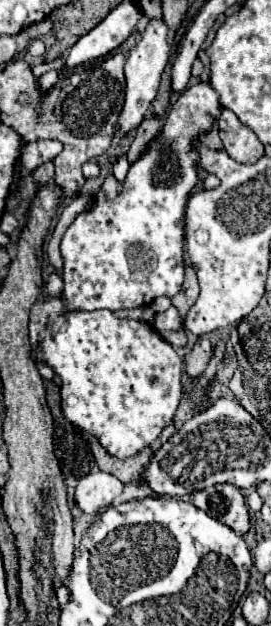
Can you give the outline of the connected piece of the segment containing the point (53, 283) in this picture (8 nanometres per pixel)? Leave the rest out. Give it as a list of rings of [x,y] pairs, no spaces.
[[[53,272],[45,288],[47,288],[47,292],[49,292],[51,296],[59,298],[59,296],[61,296],[61,292],[63,292],[63,280],[61,280],[61,276],[59,276],[57,272]]]

